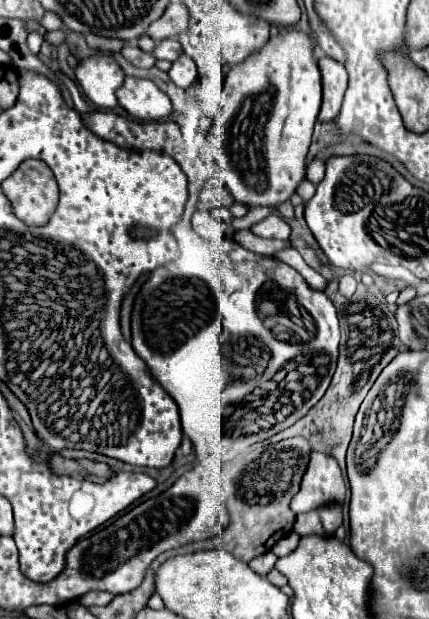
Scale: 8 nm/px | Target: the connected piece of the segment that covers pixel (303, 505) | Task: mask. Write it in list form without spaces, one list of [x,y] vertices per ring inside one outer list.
[[[312,451],[300,491],[292,497],[290,509],[294,513],[306,513],[332,501],[344,501],[344,491],[344,479],[336,459],[328,453]]]

